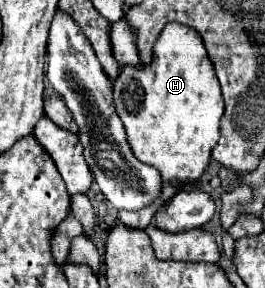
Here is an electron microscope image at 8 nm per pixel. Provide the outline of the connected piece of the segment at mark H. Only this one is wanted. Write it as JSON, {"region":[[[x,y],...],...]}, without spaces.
{"region":[[[179,23],[165,25],[153,45],[151,63],[121,65],[119,77],[113,83],[113,101],[117,105],[117,115],[125,125],[133,155],[143,163],[153,165],[161,173],[163,181],[195,183],[203,175],[211,159],[211,149],[219,141],[219,119],[225,105],[217,73],[213,69],[213,63],[209,61],[209,55],[205,53],[201,35],[195,29]]]}

